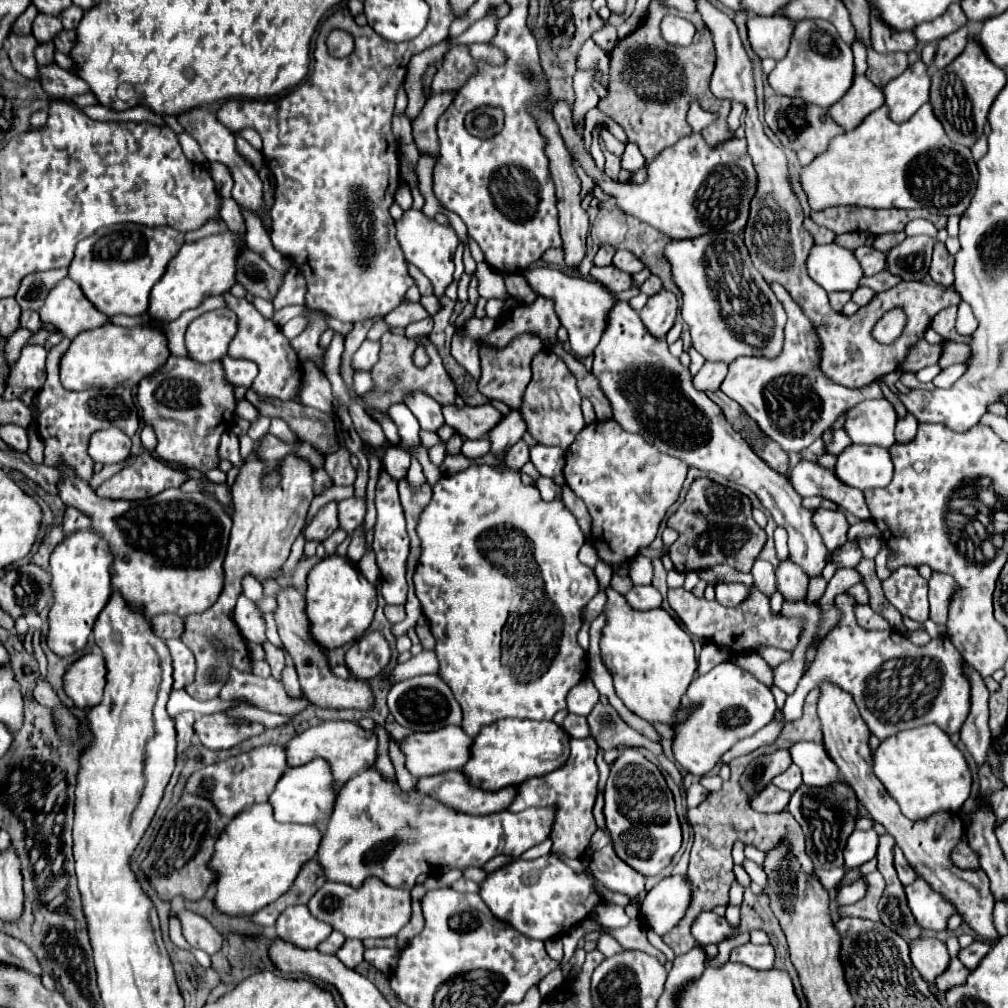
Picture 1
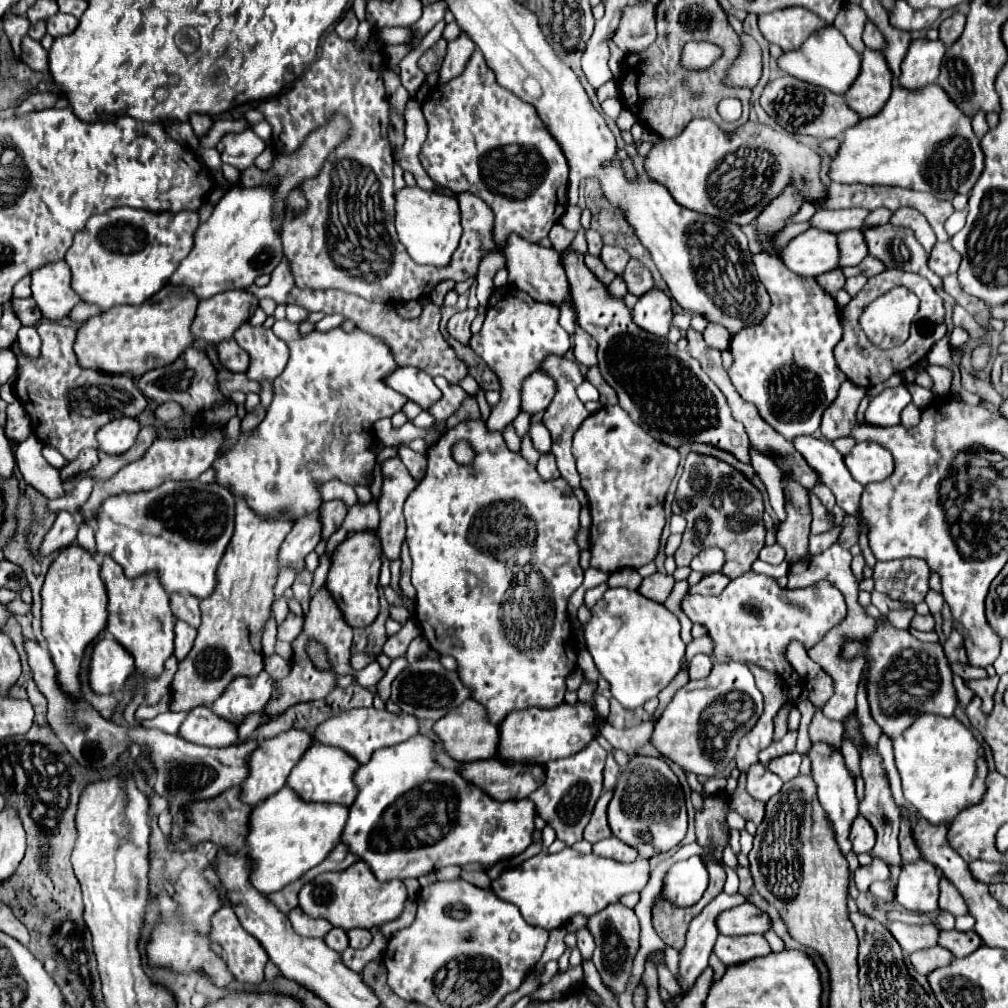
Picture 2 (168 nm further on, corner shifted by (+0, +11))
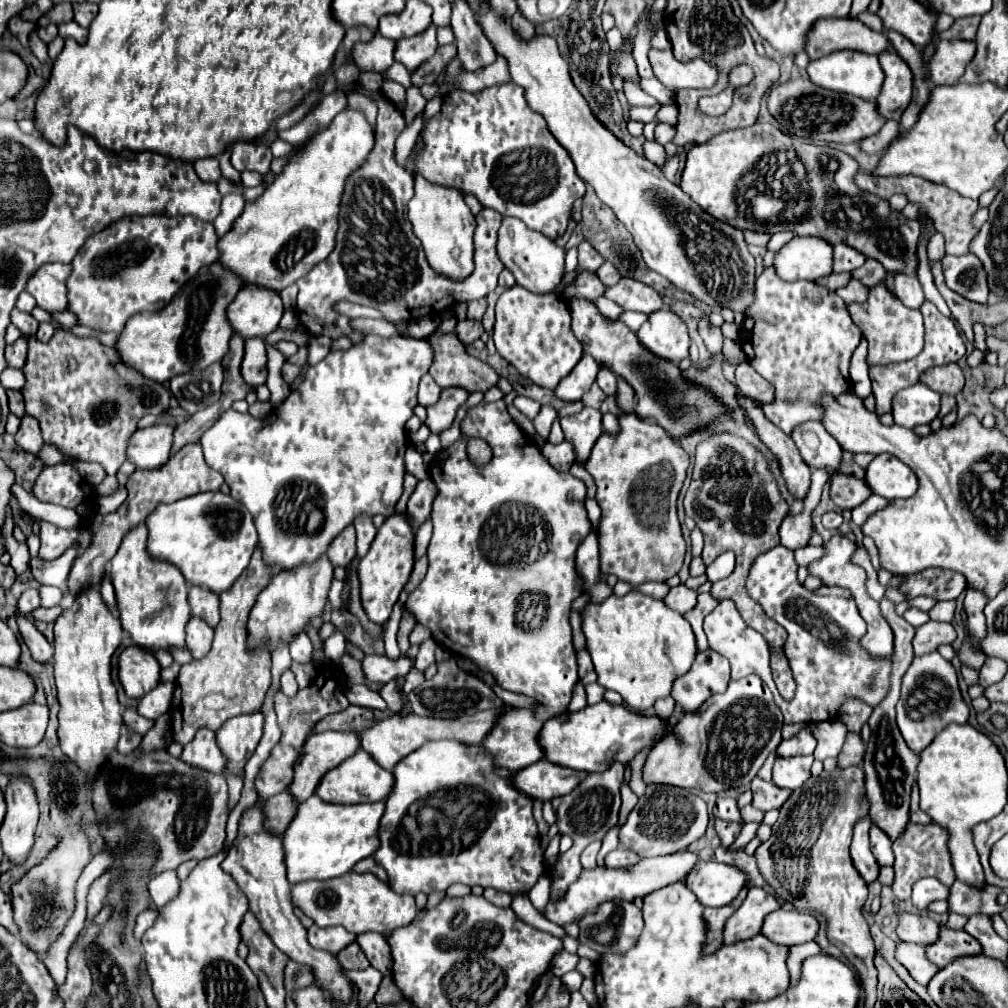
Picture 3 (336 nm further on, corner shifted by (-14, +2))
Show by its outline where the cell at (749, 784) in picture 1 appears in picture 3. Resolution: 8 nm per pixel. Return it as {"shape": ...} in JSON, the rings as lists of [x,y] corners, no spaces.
{"shape":[[[804,728],[790,740],[782,740],[776,748],[776,756],[810,756],[816,748],[816,740],[810,728]]]}

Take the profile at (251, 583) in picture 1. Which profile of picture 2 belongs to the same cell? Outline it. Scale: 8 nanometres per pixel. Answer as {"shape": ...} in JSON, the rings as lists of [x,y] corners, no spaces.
{"shape":[[[280,597],[278,601],[276,601],[276,605],[272,607],[272,615],[276,617],[276,625],[280,625],[284,619],[286,619],[286,615],[290,613],[290,609],[288,609],[288,603],[286,603],[286,599],[284,597]]]}

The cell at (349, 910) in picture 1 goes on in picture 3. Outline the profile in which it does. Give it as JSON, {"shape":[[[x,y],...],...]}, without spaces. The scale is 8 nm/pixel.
{"shape":[[[348,872],[340,878],[330,878],[324,882],[318,882],[318,880],[300,882],[292,888],[292,902],[306,916],[310,916],[320,928],[344,926],[352,934],[392,932],[396,928],[404,928],[404,926],[412,924],[412,920],[418,916],[414,896],[396,894],[378,876],[356,874],[356,872]]]}

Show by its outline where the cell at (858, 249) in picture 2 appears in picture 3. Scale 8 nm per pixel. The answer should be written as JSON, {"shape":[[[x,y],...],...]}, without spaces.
{"shape":[[[840,242],[834,246],[834,272],[852,272],[866,262],[866,256],[856,248]]]}

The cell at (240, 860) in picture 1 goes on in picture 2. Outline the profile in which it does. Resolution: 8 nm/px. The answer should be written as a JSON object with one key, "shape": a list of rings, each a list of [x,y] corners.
{"shape":[[[284,787],[266,803],[258,803],[250,817],[248,855],[254,861],[250,881],[262,893],[276,893],[288,883],[300,879],[306,871],[320,865],[332,849],[340,843],[342,831],[348,821],[348,807],[338,803],[308,803]]]}

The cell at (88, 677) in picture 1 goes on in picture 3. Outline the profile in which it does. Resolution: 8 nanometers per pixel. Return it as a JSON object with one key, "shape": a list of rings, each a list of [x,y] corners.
{"shape":[[[132,644],[118,656],[118,680],[130,698],[142,698],[158,686],[160,664],[152,652]]]}

